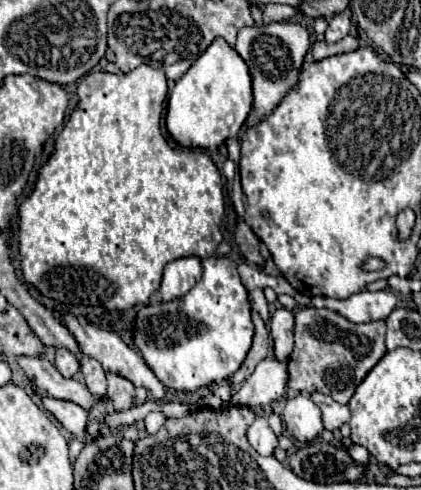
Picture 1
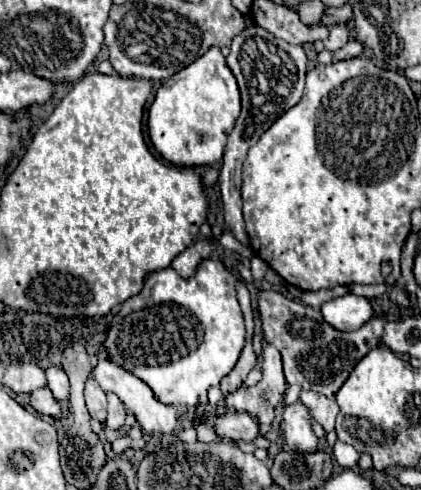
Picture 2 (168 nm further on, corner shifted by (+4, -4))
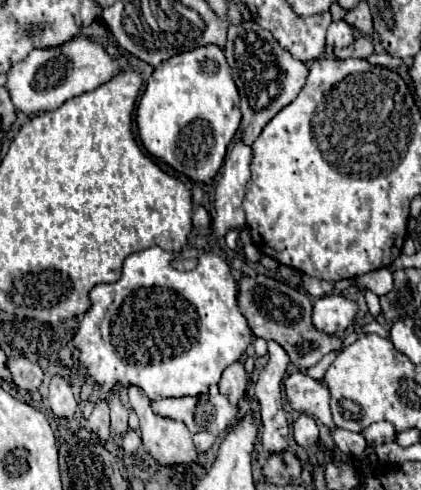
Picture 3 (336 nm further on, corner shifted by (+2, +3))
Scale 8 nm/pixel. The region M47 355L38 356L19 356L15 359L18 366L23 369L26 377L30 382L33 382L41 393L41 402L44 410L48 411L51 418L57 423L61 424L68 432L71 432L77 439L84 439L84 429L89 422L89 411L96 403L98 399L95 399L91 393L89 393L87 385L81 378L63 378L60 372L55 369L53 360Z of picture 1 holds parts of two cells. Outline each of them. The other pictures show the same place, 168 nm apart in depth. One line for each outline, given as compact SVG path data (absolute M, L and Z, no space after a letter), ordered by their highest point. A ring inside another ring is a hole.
M47 355L19 356L15 359L23 369L26 377L33 382L39 393L45 393L53 398L70 400L89 411L98 399L89 393L87 385L81 378L63 378L55 369L53 360Z
M41 393L40 397L44 410L48 411L51 418L77 439L84 439L84 429L90 420L87 410L75 402L53 398L45 393Z

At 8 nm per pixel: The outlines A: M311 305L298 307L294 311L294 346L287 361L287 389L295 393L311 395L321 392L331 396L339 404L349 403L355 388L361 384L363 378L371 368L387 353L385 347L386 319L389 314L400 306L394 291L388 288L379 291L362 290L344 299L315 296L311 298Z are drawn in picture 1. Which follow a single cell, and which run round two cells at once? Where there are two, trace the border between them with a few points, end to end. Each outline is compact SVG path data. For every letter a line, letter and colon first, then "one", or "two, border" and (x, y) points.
A: two, border (311, 305), (319, 308), (326, 307), (336, 311), (355, 323), (377, 319), (385, 320)

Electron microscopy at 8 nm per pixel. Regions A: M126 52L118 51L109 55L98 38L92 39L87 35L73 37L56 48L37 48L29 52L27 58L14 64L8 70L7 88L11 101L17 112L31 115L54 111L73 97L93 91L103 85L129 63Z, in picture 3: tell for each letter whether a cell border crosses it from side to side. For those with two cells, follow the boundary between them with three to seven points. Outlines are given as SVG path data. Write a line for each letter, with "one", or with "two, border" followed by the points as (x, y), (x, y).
A: one

